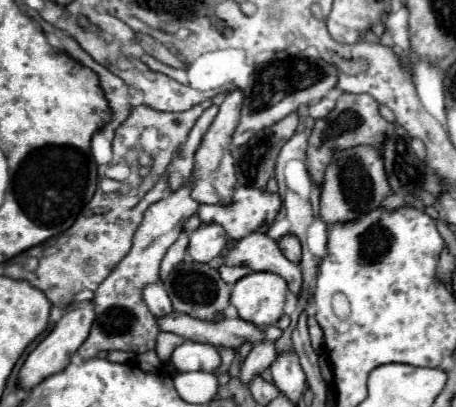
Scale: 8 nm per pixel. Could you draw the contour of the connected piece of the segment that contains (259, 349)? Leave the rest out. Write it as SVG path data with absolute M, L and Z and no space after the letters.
M261 341L257 343L251 353L247 355L243 367L241 367L241 381L249 383L255 375L259 375L265 367L269 367L277 359L275 343L273 341Z

